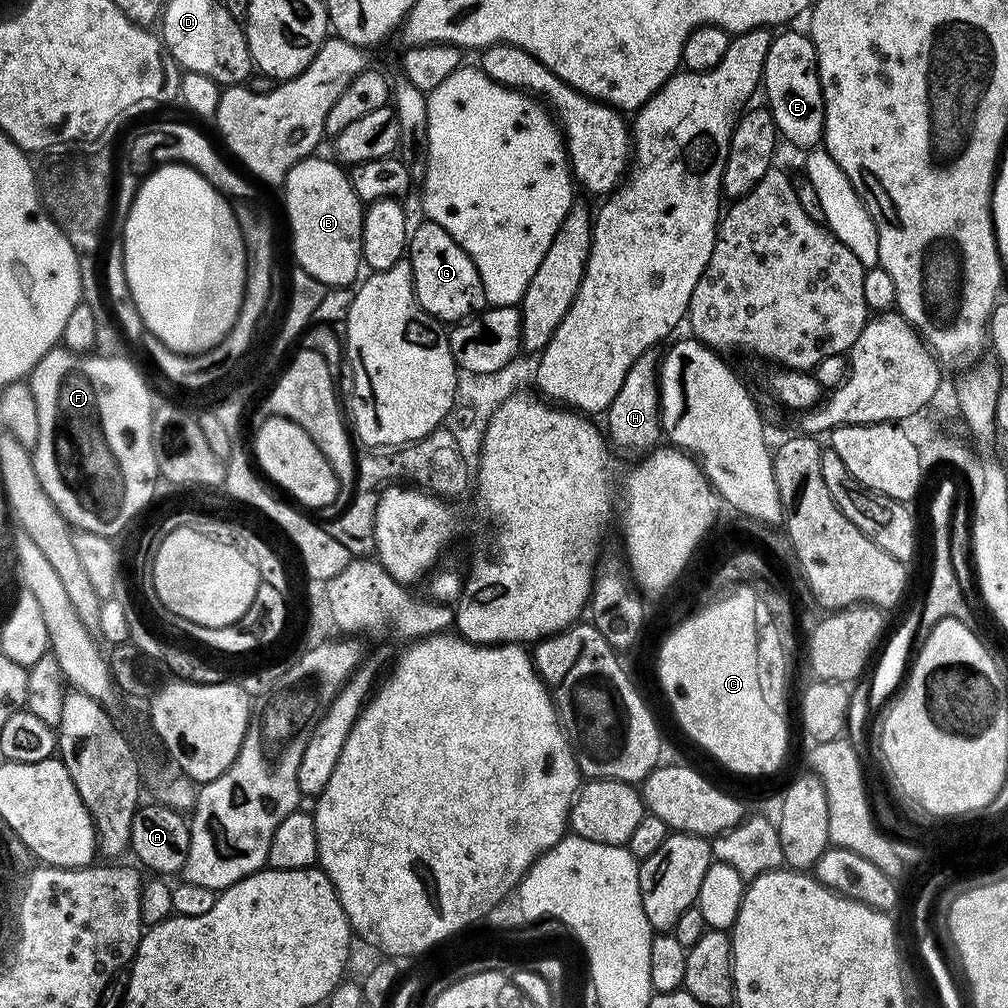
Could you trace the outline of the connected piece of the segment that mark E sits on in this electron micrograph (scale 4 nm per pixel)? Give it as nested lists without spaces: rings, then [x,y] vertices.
[[[784,32],[773,35],[766,66],[762,92],[768,95],[766,107],[776,123],[777,133],[796,148],[812,150],[824,139],[824,106],[815,47],[808,34]]]

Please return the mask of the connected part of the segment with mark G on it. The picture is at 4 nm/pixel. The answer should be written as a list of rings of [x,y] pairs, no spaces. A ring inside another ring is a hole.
[[[425,219],[423,223],[411,229],[406,249],[420,309],[441,322],[459,322],[483,312],[488,299],[470,254],[466,254],[466,250],[462,250],[462,246],[433,220]]]

